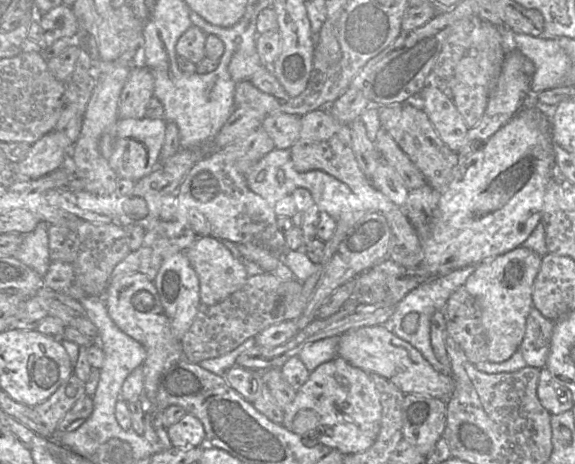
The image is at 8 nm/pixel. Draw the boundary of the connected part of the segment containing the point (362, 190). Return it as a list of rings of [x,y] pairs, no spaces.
[[[318,109],[301,115],[299,138],[289,150],[293,165],[298,171],[319,170],[344,181],[364,201],[359,212],[368,212],[371,209],[389,212],[395,207],[383,193],[373,187],[360,166],[358,156],[353,150],[350,126],[338,120],[327,109]]]

